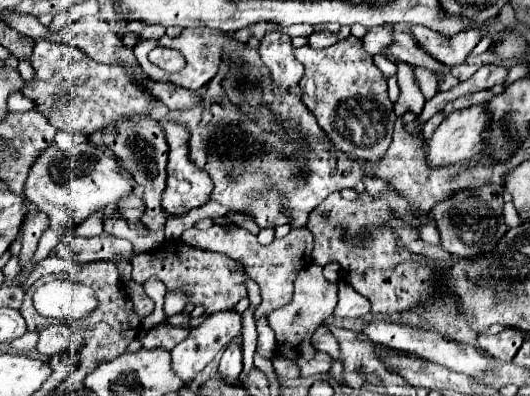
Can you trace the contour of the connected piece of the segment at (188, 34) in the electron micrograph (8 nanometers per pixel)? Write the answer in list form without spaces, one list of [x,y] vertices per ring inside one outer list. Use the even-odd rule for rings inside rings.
[[[197,27],[197,29],[185,29],[179,37],[167,37],[167,35],[159,37],[159,39],[143,39],[143,37],[139,37],[133,51],[135,51],[135,55],[137,55],[139,65],[143,67],[143,73],[145,73],[151,81],[175,83],[175,85],[187,87],[187,89],[191,89],[191,91],[199,91],[203,85],[207,85],[207,83],[215,77],[223,53],[235,53],[235,51],[241,51],[241,49],[245,47],[245,43],[233,39],[231,35],[233,35],[233,33],[225,33],[225,31],[219,31],[219,29],[201,29],[201,27]],[[157,45],[173,47],[173,49],[181,51],[183,57],[185,57],[185,61],[187,61],[185,69],[181,69],[179,73],[167,73],[167,71],[163,71],[161,67],[153,65],[153,63],[147,59],[147,55],[149,55],[149,51],[151,51],[153,47],[157,47]]]

